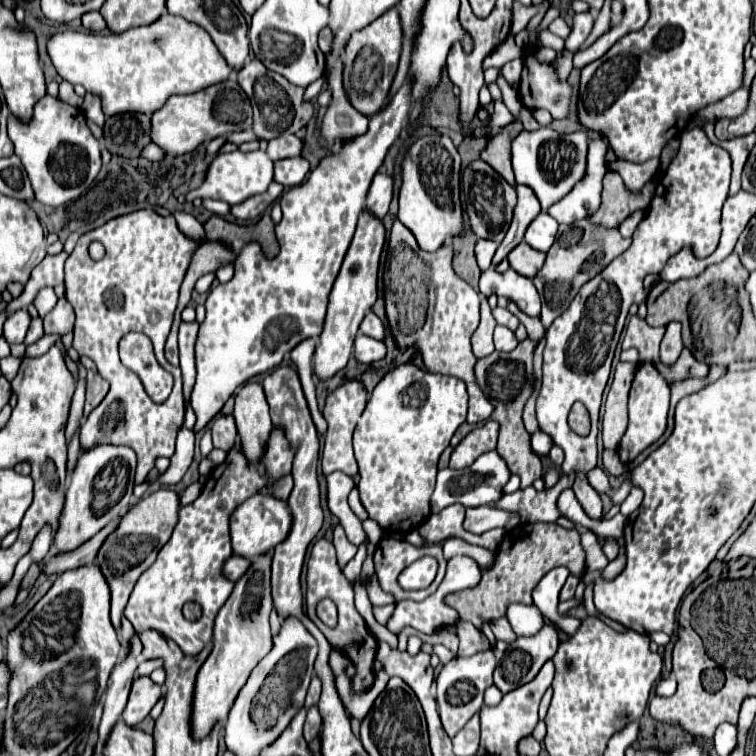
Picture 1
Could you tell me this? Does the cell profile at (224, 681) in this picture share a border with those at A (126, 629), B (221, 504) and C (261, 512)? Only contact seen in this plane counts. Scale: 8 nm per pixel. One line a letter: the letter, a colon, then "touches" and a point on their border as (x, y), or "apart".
A: apart
B: touches (217, 614)
C: touches (261, 554)

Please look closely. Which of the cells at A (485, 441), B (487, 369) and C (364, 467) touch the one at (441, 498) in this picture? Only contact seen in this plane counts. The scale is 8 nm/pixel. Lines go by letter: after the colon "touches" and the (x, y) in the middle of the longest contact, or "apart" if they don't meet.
A: touches (473, 462)
B: touches (504, 461)
C: touches (432, 491)

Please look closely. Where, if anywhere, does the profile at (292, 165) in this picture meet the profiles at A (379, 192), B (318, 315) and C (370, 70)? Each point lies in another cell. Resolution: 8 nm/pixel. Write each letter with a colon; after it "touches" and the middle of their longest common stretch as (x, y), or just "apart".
A: apart
B: touches (298, 183)
C: apart

